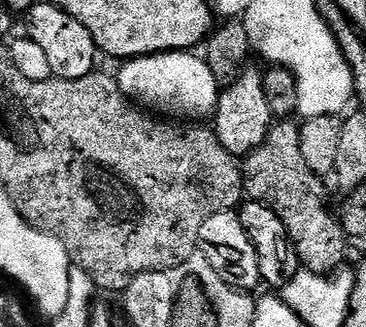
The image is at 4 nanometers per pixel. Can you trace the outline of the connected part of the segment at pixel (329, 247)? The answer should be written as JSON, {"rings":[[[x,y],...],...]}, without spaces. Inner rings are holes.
{"rings":[[[273,123],[272,129],[266,134],[266,142],[262,142],[262,146],[258,146],[258,150],[251,152],[243,161],[242,171],[247,199],[264,204],[274,210],[278,218],[282,218],[282,226],[286,226],[292,248],[307,271],[326,276],[345,263],[344,251],[350,245],[350,240],[344,235],[337,213],[328,209],[325,181],[315,176],[302,159],[299,123]]]}

